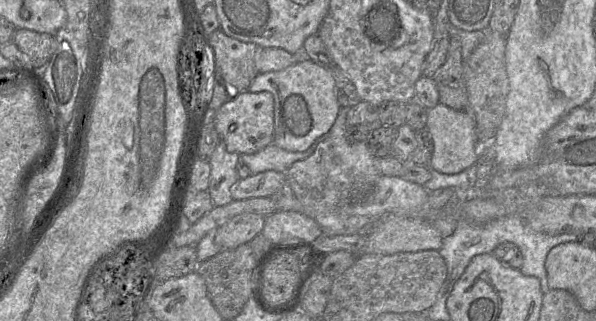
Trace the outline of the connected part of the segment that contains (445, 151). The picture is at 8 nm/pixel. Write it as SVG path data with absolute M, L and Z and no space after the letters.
M417 100L409 103L407 124L415 131L424 127L429 131L434 150L429 167L443 174L457 174L473 167L478 161L477 135L473 118L467 112L457 111L442 103L426 109Z

